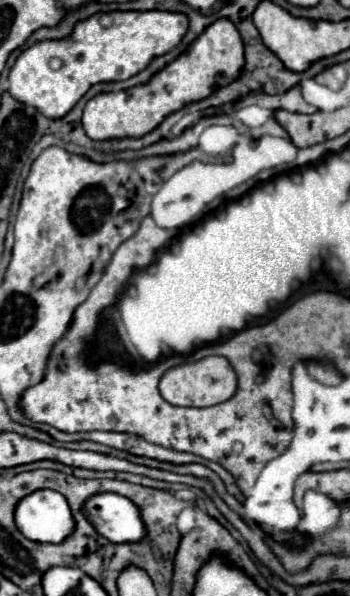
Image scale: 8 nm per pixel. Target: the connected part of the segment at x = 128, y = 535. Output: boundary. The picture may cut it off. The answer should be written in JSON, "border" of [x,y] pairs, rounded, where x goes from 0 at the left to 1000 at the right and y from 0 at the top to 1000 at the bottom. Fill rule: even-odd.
{"border":[[[343,829],[257,832],[234,849],[234,862],[269,879],[286,899],[326,913],[394,909],[411,899],[394,849]]]}

